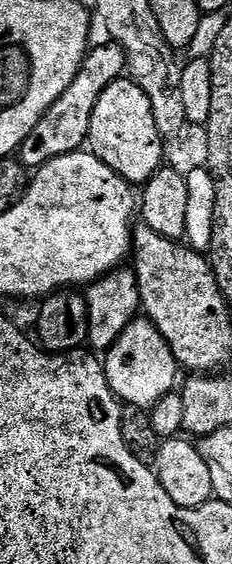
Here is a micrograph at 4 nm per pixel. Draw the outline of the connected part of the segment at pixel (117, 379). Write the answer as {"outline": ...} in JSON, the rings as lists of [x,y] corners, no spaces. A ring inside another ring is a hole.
{"outline":[[[147,319],[131,321],[126,331],[122,331],[117,341],[106,350],[102,364],[112,393],[125,406],[133,405],[136,409],[151,410],[164,396],[177,388],[177,359],[172,354],[168,340]]]}

